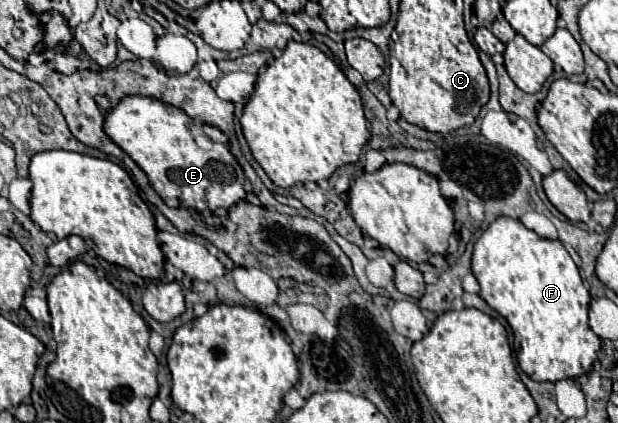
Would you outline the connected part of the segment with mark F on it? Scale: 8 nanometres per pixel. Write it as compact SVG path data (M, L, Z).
M499 216L475 242L471 268L481 286L479 296L513 328L513 348L517 352L517 362L529 378L539 382L557 382L563 378L577 378L591 370L593 362L597 360L597 352L601 350L601 338L587 324L591 296L583 286L577 264L559 240L541 238L533 230L525 228L519 220Z

